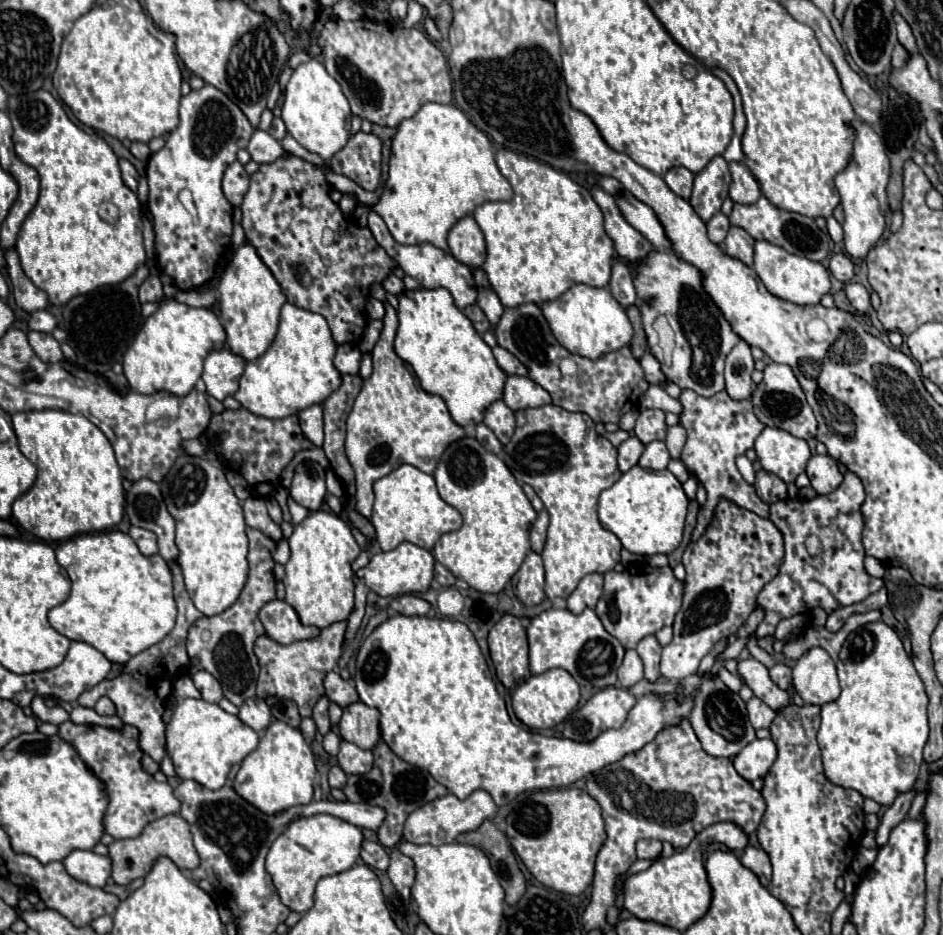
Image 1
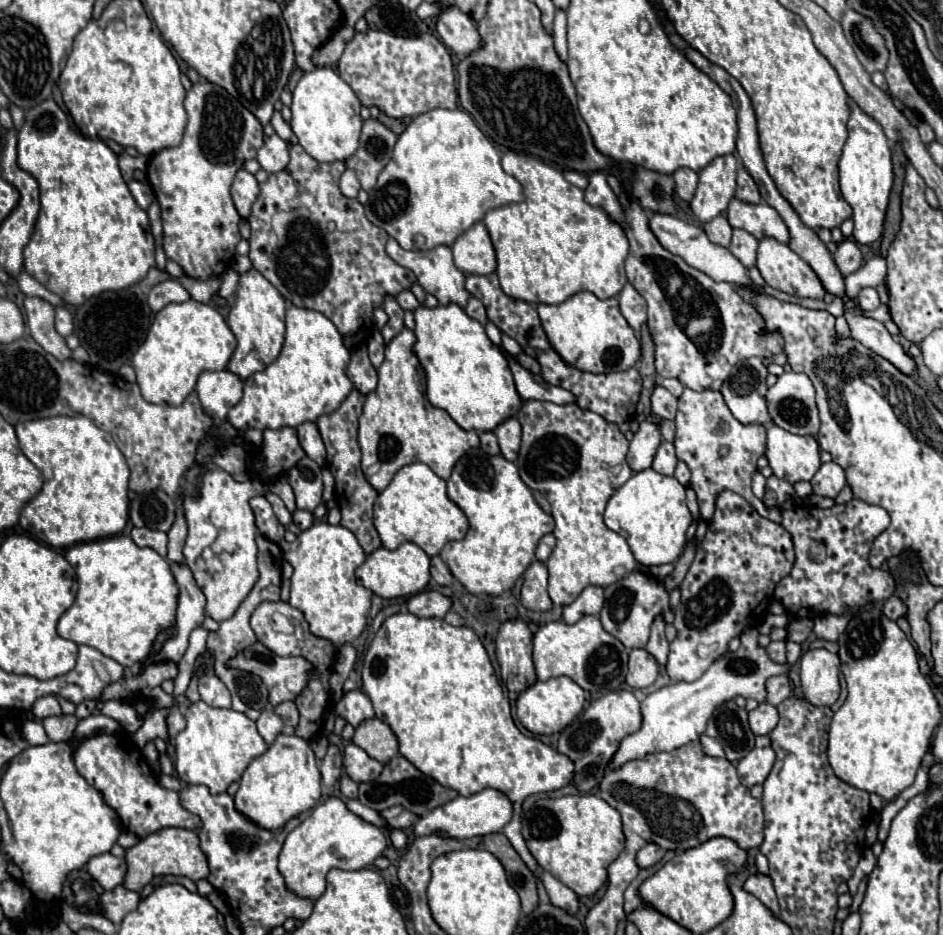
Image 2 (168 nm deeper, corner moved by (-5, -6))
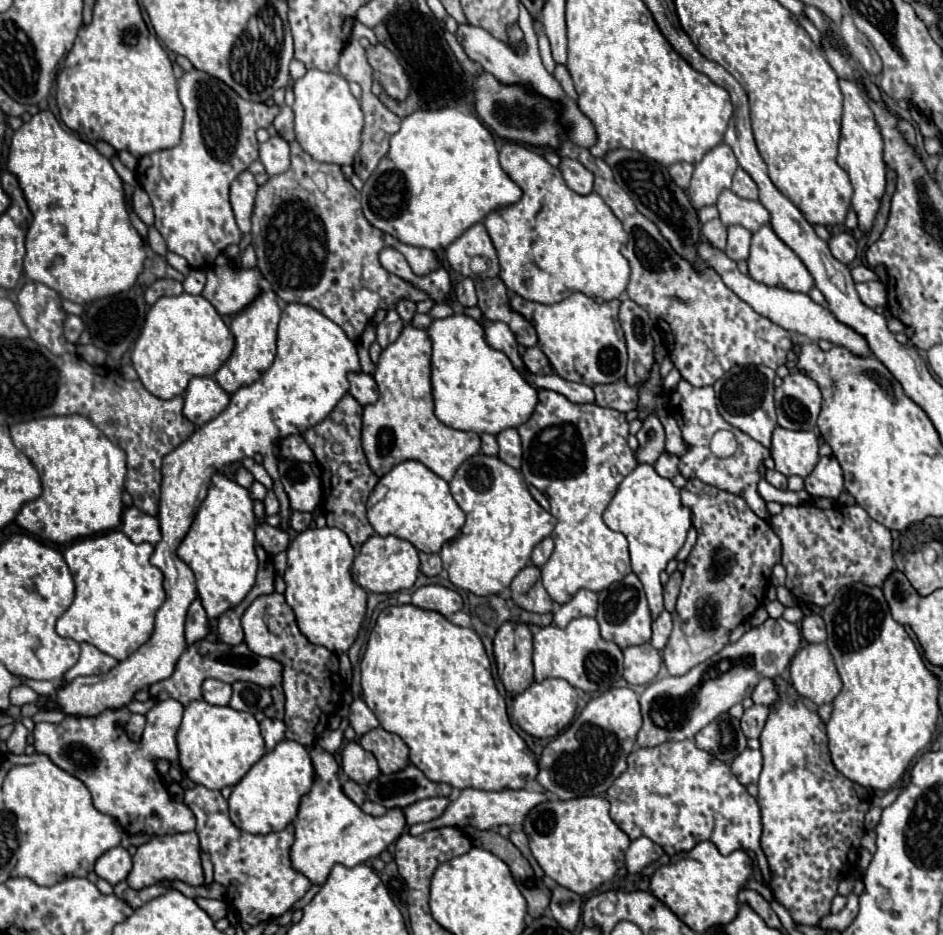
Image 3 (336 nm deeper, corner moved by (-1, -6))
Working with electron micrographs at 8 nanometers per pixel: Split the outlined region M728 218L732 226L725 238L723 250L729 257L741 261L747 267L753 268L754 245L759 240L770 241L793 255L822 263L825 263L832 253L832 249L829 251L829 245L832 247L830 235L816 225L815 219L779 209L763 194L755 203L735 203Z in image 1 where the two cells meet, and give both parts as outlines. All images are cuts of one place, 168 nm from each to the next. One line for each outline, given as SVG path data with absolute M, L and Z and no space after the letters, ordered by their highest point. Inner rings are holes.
M763 194L755 203L735 203L728 218L732 226L742 227L756 241L770 241L793 255L825 263L832 253L832 249L829 251L829 245L832 247L830 235L826 230L823 231L816 225L815 219L779 209L770 203Z
M731 226L725 238L723 250L732 259L737 259L747 267L753 268L755 243L756 240L745 229Z

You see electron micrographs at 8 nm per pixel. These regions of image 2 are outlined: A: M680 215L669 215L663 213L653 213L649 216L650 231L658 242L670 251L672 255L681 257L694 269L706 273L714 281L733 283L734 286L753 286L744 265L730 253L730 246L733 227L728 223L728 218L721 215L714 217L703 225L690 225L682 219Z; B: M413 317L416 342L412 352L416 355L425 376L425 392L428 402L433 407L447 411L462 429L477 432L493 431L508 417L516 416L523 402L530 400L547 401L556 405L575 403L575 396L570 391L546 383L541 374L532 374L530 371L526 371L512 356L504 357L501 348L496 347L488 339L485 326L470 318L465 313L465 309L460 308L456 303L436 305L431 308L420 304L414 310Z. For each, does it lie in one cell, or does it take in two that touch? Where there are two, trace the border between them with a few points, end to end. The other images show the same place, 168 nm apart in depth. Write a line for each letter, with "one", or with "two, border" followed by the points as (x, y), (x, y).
A: two, border (702, 225), (702, 229), (711, 242), (726, 248)
B: two, border (509, 358), (508, 365), (513, 383), (518, 396), (523, 401)

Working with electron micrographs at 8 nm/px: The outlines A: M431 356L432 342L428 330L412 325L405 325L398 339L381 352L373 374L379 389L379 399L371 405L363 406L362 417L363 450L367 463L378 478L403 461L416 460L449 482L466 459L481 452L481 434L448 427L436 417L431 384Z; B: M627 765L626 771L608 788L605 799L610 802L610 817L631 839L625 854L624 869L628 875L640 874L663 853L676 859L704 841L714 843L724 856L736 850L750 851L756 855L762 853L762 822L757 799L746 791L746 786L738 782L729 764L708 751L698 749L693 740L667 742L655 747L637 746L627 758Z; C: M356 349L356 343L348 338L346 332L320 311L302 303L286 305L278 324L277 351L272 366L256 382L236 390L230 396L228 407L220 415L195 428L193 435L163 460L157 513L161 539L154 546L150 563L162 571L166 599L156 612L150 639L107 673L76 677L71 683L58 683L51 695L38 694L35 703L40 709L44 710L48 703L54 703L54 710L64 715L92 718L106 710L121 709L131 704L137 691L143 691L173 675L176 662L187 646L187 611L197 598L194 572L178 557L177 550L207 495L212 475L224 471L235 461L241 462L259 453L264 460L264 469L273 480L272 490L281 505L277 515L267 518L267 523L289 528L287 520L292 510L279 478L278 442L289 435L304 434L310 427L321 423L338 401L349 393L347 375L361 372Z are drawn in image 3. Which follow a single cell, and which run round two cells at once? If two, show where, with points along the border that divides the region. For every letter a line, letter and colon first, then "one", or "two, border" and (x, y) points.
A: one
B: two, border (631, 840), (640, 836), (647, 836), (665, 852)
C: one

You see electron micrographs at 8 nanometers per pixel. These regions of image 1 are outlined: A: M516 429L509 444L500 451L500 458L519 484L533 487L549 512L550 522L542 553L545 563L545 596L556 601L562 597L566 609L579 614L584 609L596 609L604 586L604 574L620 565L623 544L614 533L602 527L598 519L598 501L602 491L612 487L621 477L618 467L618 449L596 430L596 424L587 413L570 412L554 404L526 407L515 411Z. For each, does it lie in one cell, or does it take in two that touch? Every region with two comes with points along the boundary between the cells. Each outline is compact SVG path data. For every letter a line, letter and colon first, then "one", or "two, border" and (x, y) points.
A: two, border (603, 575), (599, 572), (590, 572), (563, 601)

